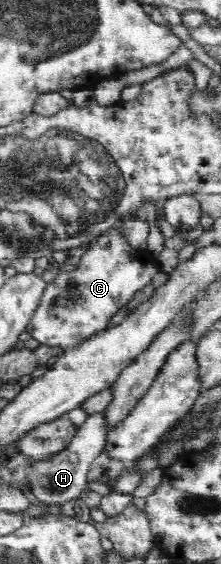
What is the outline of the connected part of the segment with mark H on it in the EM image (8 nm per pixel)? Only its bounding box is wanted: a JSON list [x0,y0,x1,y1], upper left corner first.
[28,412,110,505]

